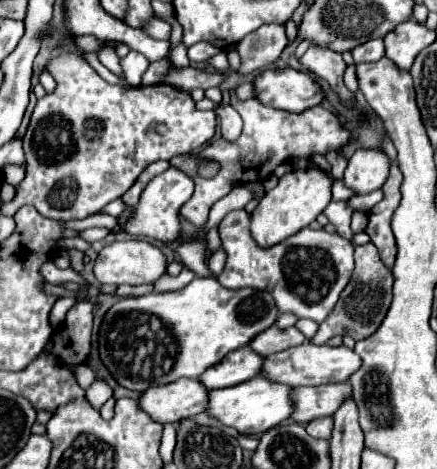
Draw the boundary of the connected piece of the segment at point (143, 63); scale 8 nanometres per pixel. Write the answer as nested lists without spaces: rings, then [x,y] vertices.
[[[129,53],[125,59],[121,59],[125,81],[129,85],[141,85],[141,77],[149,65],[149,59],[145,59],[141,53]]]

